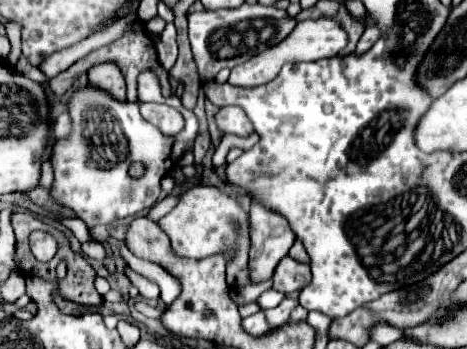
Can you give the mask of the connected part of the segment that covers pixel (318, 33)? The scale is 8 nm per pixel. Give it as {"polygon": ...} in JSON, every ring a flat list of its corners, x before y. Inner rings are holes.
{"polygon":[[321,17,321,19,313,19,313,21,301,21,283,43,251,57,247,63,231,69,229,83,235,87,259,87,259,85,265,85,271,79,275,79,285,63,301,63,301,61,317,61,317,59,335,57,345,45,347,45,347,31,335,19]]}

